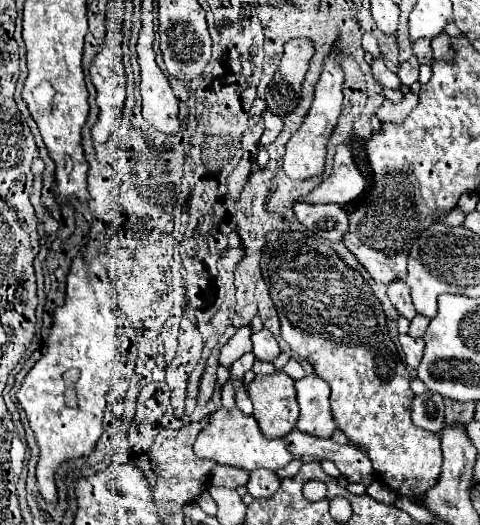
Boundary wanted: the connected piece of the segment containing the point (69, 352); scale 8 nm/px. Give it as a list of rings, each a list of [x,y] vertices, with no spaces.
[[[78,256],[68,274],[66,302],[54,312],[54,326],[50,328],[46,352],[28,372],[16,394],[40,446],[36,488],[44,502],[52,506],[58,504],[56,470],[64,462],[92,454],[102,436],[106,392],[110,388],[112,368],[120,360],[118,344],[116,300],[110,298],[104,308],[98,308],[94,290],[88,286],[84,256]]]

